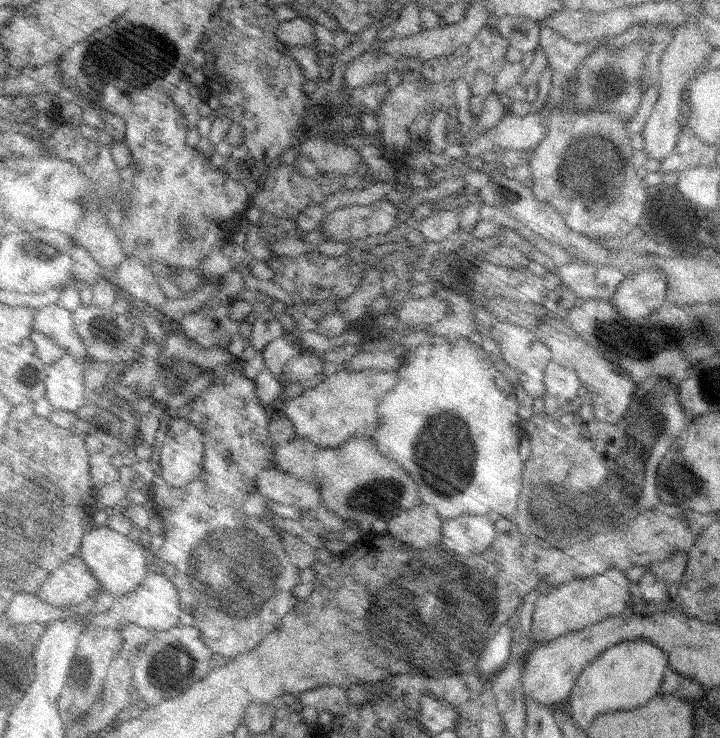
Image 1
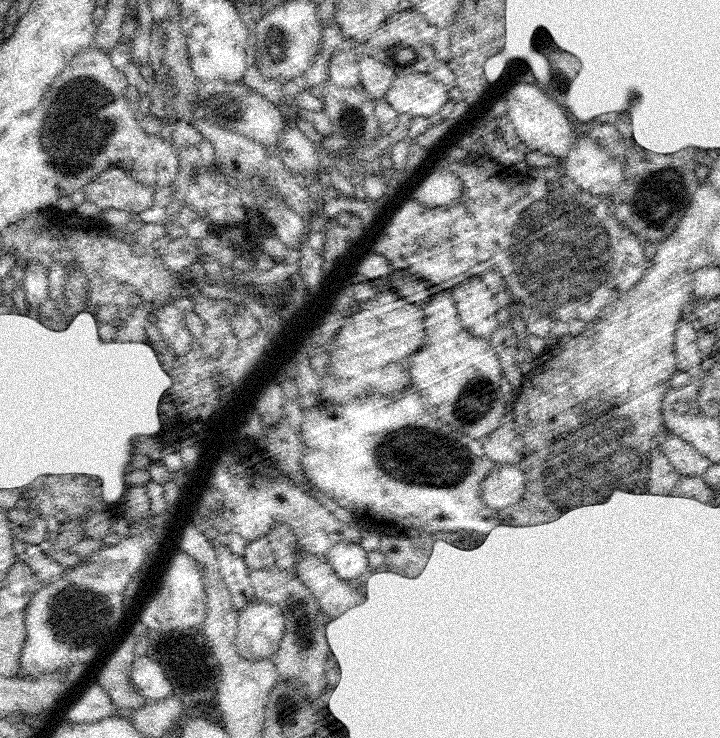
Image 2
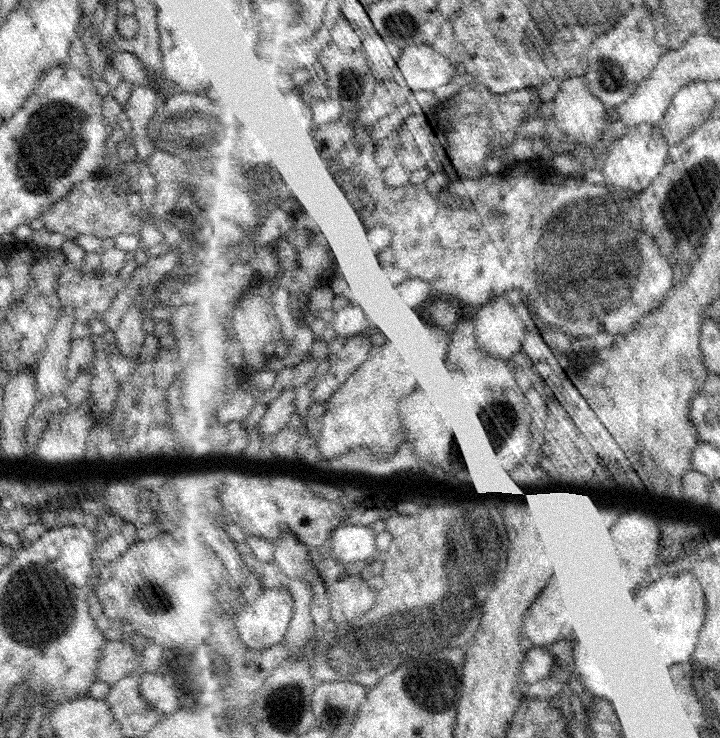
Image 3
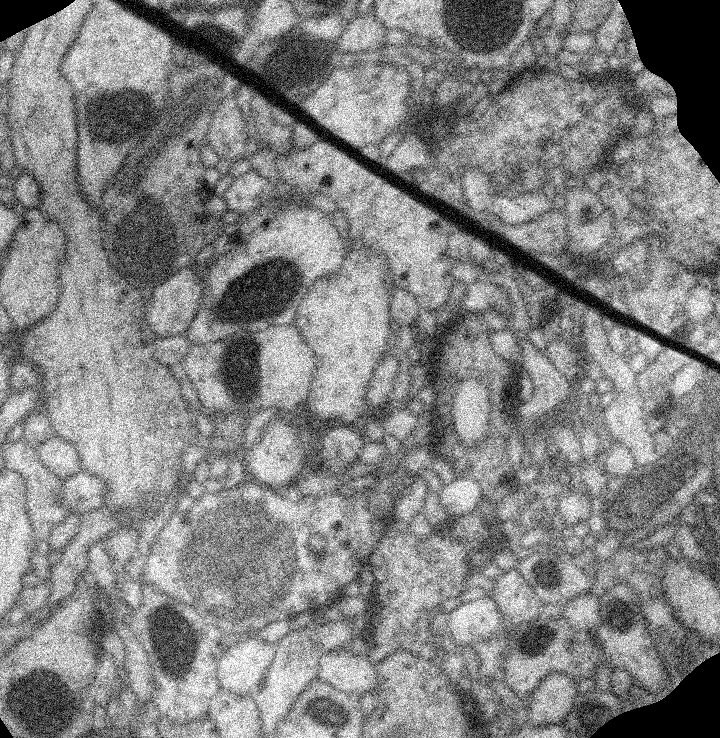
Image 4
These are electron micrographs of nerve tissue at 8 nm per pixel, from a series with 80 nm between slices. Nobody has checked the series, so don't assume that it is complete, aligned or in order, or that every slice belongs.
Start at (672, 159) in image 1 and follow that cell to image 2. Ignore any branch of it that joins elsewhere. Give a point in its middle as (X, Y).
(116, 675)

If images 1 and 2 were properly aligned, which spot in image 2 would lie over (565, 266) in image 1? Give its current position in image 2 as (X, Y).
(225, 555)

